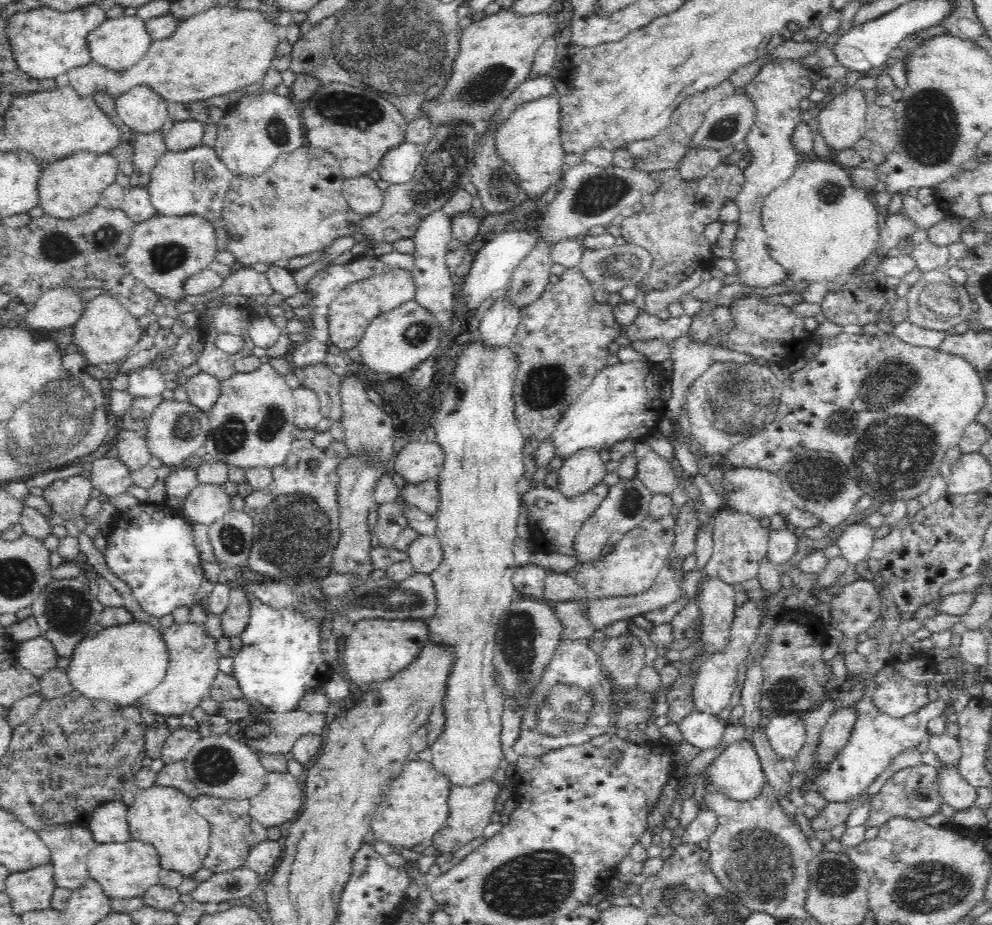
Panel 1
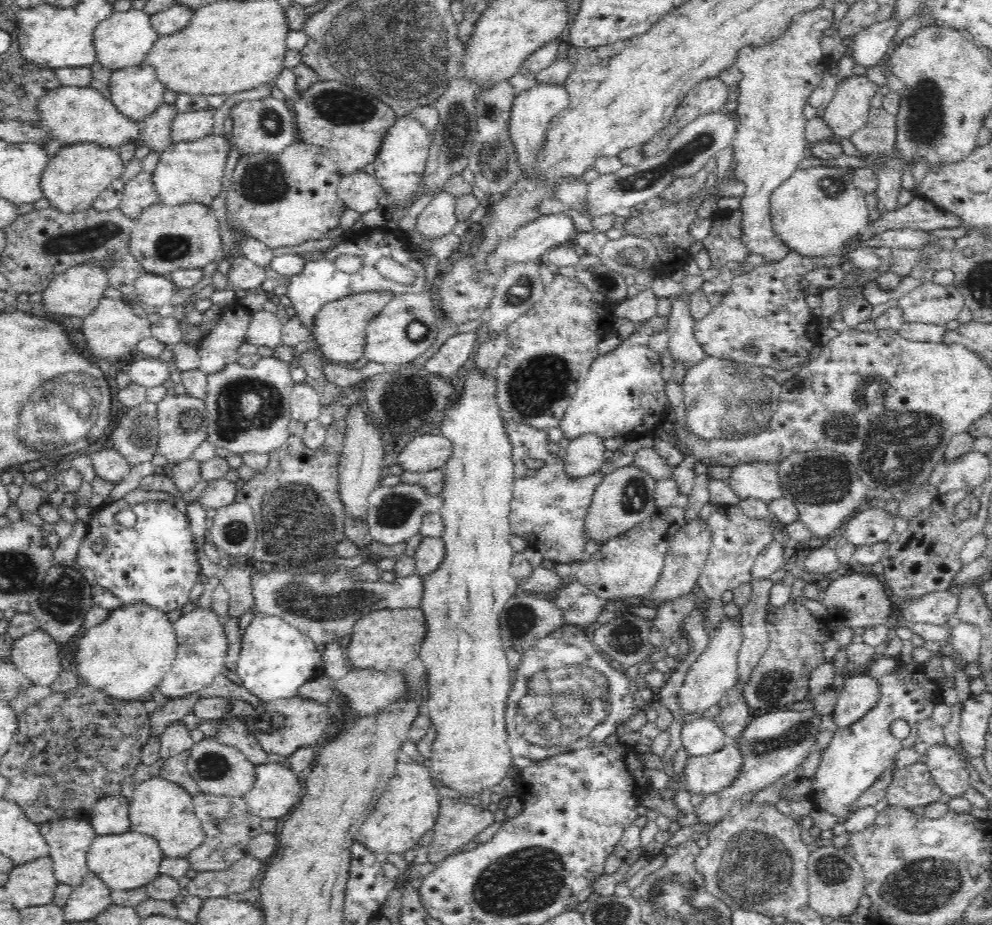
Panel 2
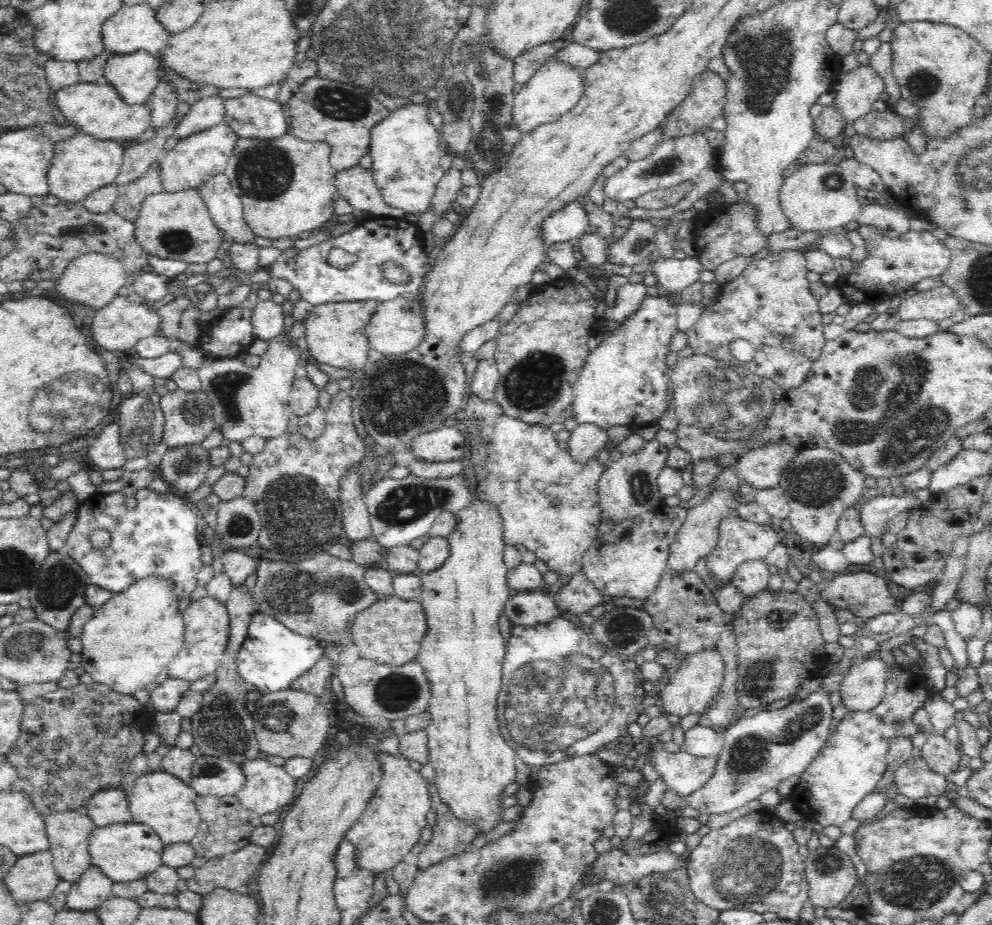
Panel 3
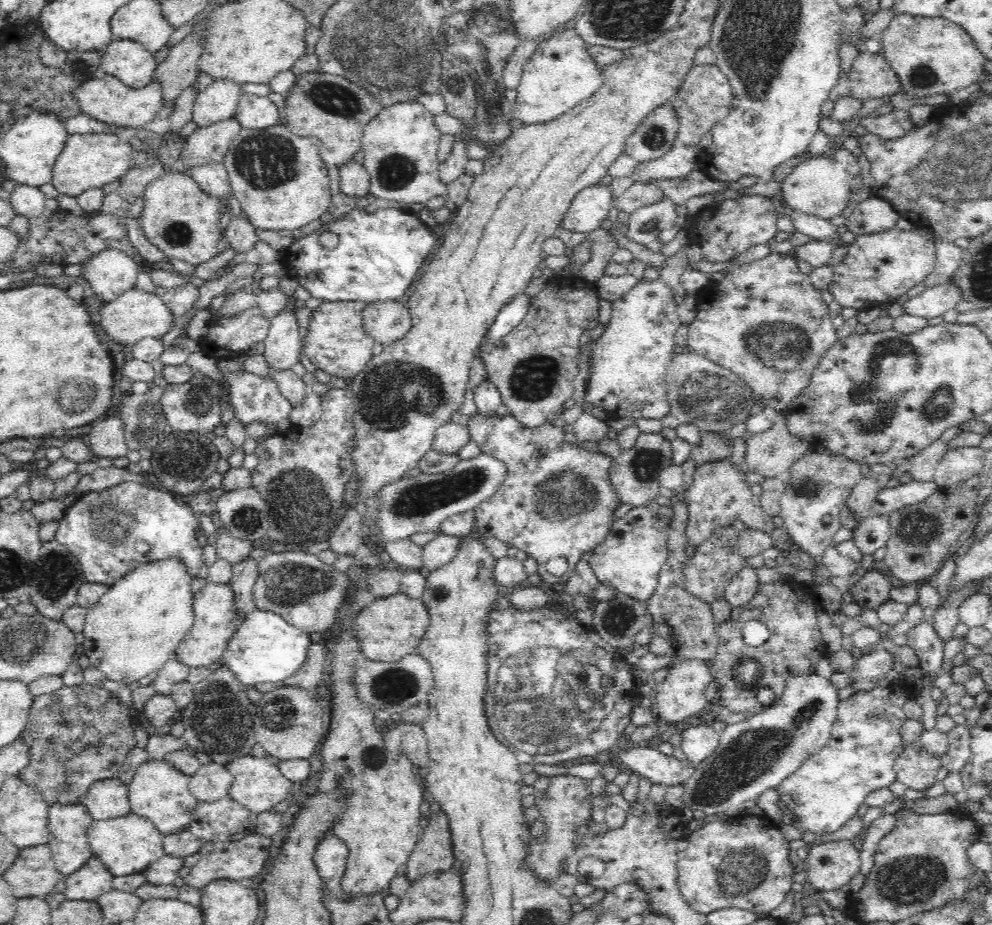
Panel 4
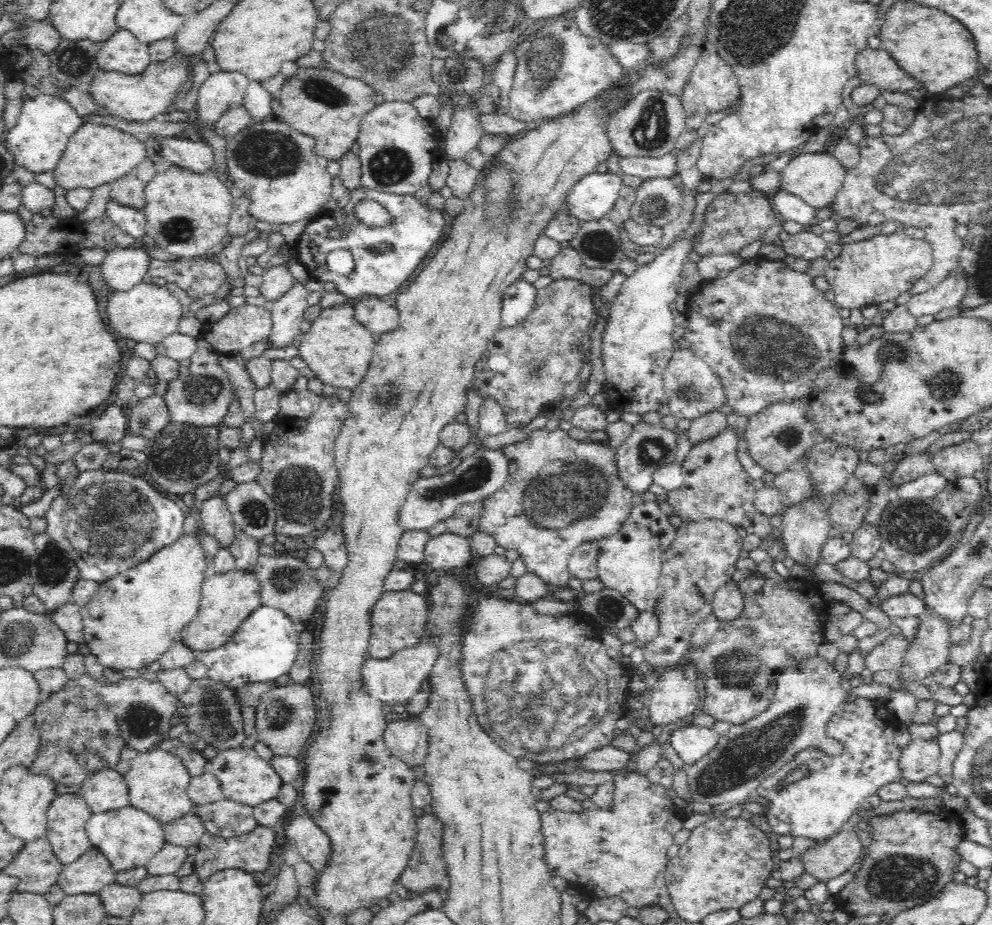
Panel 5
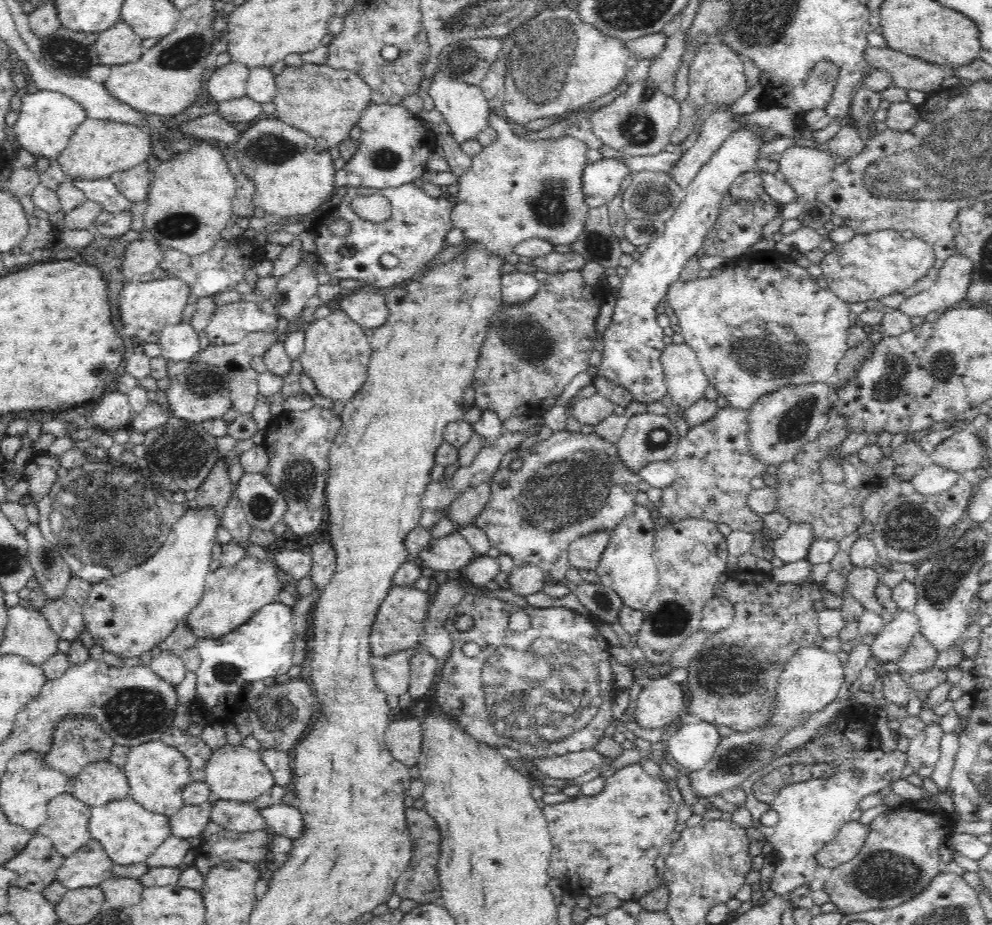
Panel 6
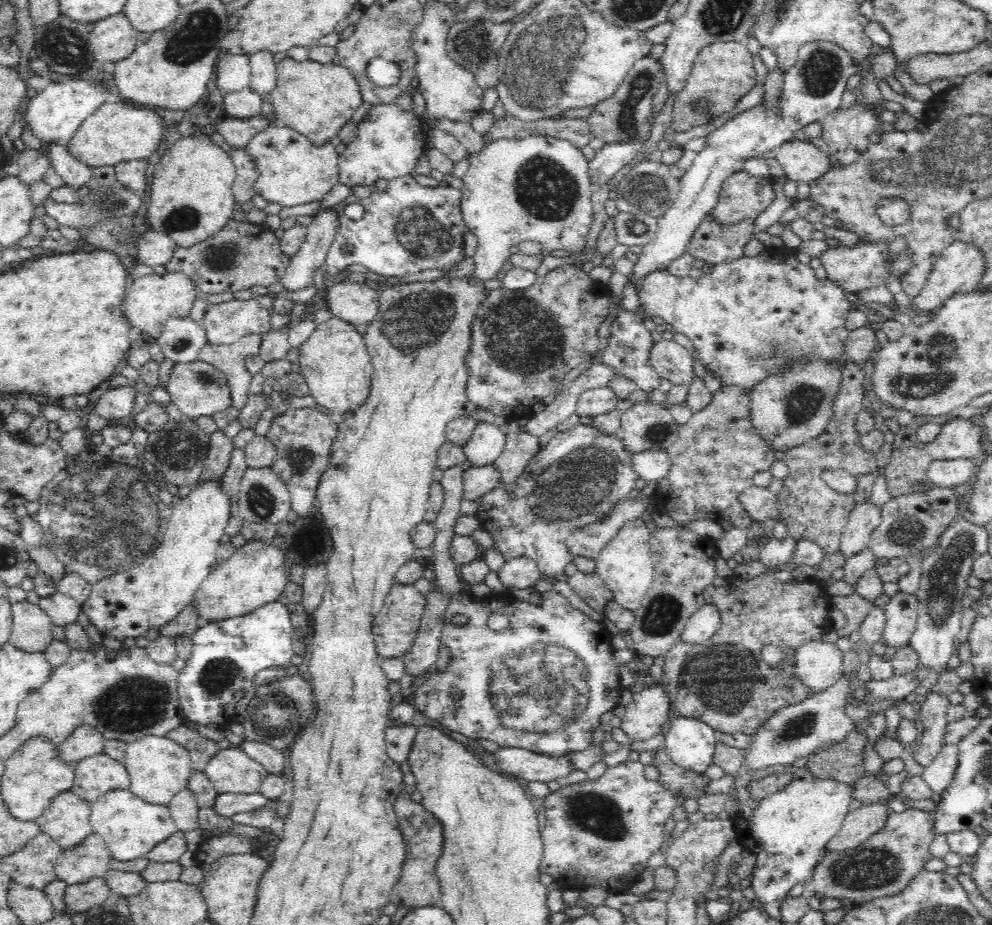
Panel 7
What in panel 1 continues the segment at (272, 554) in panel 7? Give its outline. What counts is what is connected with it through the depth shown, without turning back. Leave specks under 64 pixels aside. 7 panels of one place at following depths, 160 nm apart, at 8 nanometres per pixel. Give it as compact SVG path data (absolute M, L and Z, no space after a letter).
M188 622L188 624L172 623L161 632L161 639L167 652L167 669L162 682L141 696L136 707L148 710L153 716L182 716L182 714L191 713L204 696L209 695L211 686L219 673L218 660L219 654L216 650L216 640L206 632L203 624Z

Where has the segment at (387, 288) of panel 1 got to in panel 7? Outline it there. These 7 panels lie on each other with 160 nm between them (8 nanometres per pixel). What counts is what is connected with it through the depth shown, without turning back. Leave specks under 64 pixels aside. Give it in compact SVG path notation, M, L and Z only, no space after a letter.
M338 317L316 325L310 338L299 348L300 373L306 379L317 404L341 418L353 411L368 396L373 364L363 334L352 323Z

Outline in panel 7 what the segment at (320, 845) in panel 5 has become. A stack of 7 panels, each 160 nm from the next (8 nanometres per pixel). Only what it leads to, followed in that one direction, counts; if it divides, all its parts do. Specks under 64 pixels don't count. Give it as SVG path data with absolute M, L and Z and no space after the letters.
M259 792L251 795L218 794L214 810L221 816L231 818L237 812L252 812L260 810L260 808L271 808L274 810L274 821L282 820L280 814L275 813L276 806L278 806L277 799L266 798Z

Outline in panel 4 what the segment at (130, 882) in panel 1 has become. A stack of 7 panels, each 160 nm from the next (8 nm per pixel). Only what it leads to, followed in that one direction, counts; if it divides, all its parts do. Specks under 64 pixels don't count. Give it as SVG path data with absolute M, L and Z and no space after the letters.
M128 813L122 818L93 820L88 828L87 839L91 851L98 857L112 876L130 876L143 873L150 864L164 856L164 835L146 817Z

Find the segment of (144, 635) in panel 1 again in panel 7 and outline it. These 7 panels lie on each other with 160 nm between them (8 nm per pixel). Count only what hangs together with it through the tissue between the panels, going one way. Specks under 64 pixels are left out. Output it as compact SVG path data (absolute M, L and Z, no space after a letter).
M212 482L197 484L188 496L174 504L170 515L163 540L150 559L145 560L141 566L128 569L127 572L99 580L92 585L89 597L81 603L89 624L103 636L122 642L126 638L136 640L144 636L148 630L160 631L164 624L172 622L188 604L193 602L194 595L211 574L214 564L217 564L220 538L224 536L224 530L230 519L230 501L222 493L221 484Z

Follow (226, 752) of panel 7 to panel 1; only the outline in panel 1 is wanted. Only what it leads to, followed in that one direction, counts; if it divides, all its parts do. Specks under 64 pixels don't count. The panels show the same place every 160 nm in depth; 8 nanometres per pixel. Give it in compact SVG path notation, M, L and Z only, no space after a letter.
M268 772L260 794L249 798L251 817L267 830L290 822L302 808L302 787L299 778L290 773Z

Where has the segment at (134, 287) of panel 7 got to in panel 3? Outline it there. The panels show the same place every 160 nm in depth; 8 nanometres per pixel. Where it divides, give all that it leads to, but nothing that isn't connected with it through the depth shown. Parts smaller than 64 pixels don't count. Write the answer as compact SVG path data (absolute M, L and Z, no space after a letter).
M116 295L104 308L97 310L92 320L92 338L100 348L106 348L110 352L116 350L130 350L135 348L139 340L156 335L159 314L152 311L146 303L136 298L126 298Z

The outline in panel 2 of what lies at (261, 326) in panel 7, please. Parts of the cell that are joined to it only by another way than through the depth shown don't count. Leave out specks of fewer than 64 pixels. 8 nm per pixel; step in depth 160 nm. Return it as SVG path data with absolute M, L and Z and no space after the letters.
M244 305L240 310L223 309L218 326L198 344L199 369L204 374L218 374L238 360L238 348L247 342L246 333L252 312Z

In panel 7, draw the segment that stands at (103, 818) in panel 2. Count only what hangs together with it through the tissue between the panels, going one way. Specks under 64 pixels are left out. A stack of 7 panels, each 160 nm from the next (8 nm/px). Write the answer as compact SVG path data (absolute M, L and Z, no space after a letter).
M103 752L80 760L74 771L71 791L90 804L107 792L130 788L127 768Z

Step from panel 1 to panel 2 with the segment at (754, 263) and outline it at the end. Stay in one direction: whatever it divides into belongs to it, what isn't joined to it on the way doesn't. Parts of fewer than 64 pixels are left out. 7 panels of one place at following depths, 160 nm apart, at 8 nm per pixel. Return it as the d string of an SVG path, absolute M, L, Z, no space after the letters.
M820 7L816 11L807 11L797 15L790 24L790 29L776 41L758 48L750 50L746 47L738 54L737 64L744 75L738 86L738 130L734 140L732 140L734 152L734 164L731 169L745 185L746 190L741 196L739 209L742 211L741 220L742 243L747 248L749 254L756 254L764 260L765 264L776 264L784 260L789 248L780 243L770 222L769 198L771 192L778 188L787 178L790 178L798 170L798 164L808 156L808 146L804 138L804 129L807 120L803 115L803 110L808 103L808 99L819 86L824 71L830 68L832 60L827 58L822 52L820 38L823 31L832 27L834 23L833 10Z

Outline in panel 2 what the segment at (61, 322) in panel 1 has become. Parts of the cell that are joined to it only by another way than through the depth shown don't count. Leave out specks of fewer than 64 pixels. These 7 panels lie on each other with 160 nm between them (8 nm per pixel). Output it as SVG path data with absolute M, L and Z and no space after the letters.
M78 264L69 271L56 275L42 293L42 306L47 317L75 316L86 318L98 306L104 296L104 290L109 286L107 274L102 268L91 267L87 264Z

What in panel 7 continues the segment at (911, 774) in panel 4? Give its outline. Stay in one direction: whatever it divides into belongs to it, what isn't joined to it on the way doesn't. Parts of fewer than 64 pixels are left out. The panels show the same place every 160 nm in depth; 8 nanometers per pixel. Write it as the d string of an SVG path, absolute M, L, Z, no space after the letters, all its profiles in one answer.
M928 693L921 700L920 722L924 728L912 752L920 766L930 766L944 746L944 736L949 726L947 708L950 705L948 697L941 694Z

